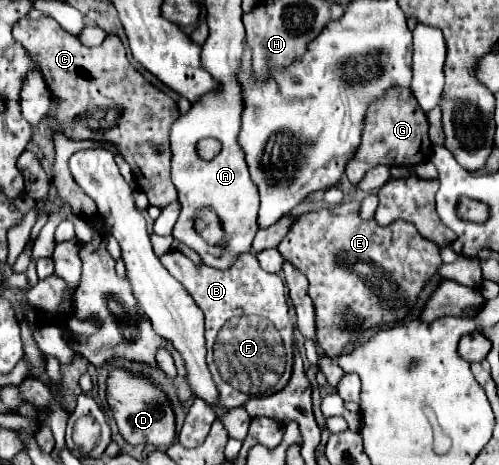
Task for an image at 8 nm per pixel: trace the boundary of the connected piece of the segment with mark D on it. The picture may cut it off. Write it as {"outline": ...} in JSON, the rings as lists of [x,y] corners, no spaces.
{"outline":[[[112,368],[106,378],[106,400],[108,408],[118,424],[118,430],[122,438],[130,446],[146,446],[152,444],[154,448],[168,448],[176,438],[176,418],[172,410],[172,402],[162,392],[162,388],[142,374],[124,370],[124,368]]]}

